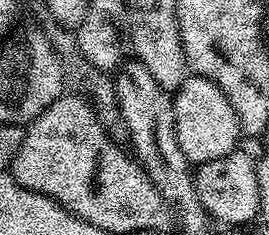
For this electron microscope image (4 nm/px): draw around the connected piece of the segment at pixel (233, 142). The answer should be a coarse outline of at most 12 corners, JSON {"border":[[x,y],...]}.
{"border":[[186,76],[173,105],[178,145],[194,166],[238,148],[227,95]]}

